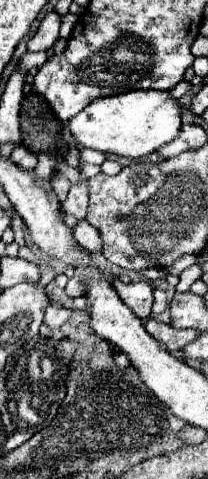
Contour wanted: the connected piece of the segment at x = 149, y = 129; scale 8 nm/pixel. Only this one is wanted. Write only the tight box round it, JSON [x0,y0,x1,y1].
[70,90,180,158]

